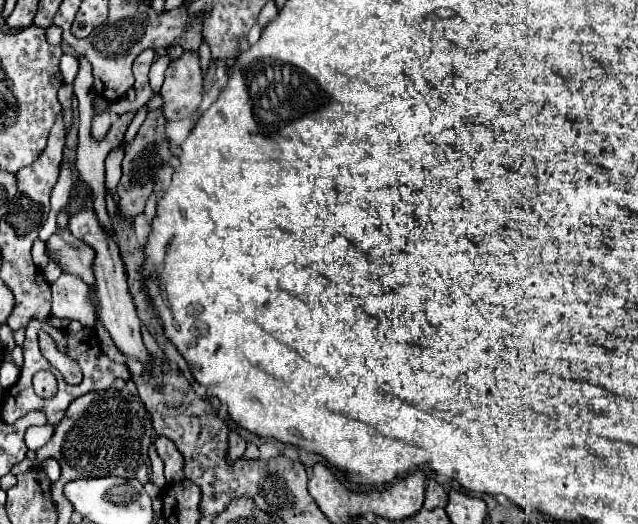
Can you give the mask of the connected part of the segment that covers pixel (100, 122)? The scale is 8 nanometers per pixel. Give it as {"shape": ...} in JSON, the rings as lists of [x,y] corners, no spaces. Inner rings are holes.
{"shape":[[[96,115],[92,121],[92,137],[96,141],[102,141],[106,137],[106,133],[110,131],[110,115]]]}

